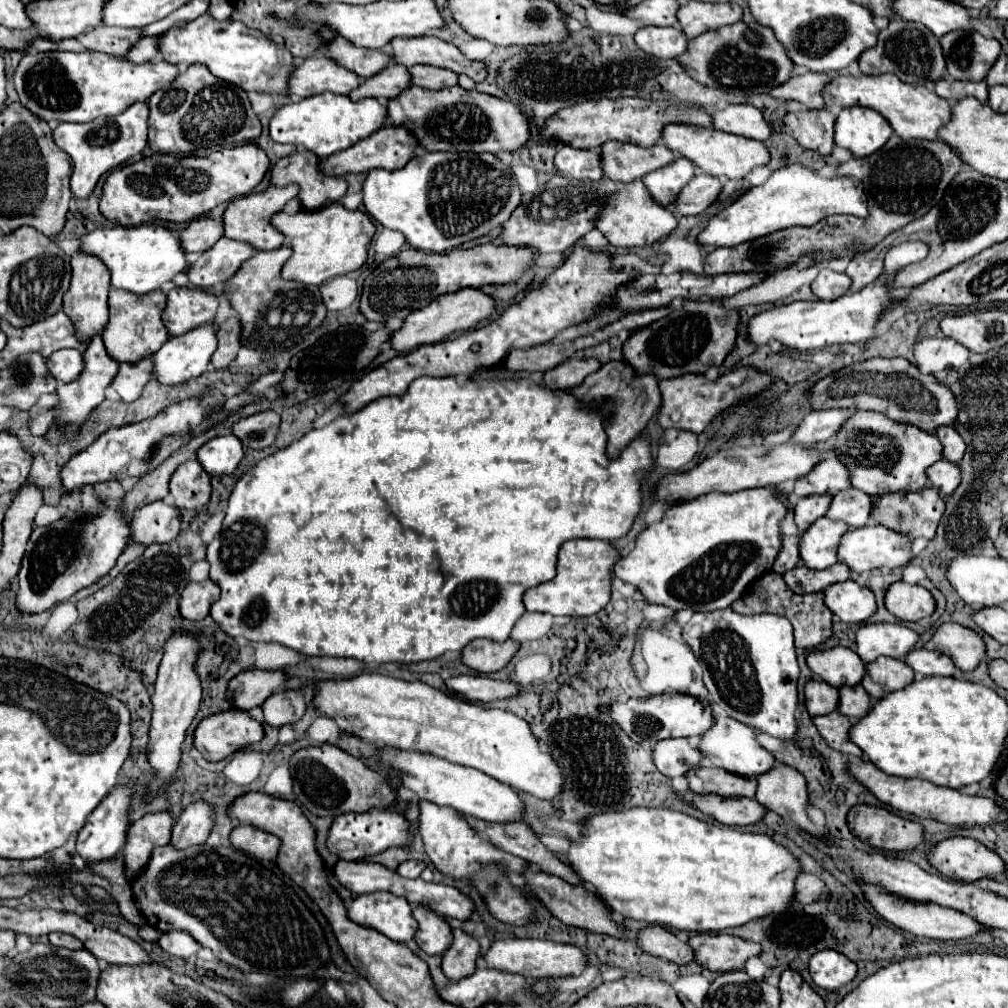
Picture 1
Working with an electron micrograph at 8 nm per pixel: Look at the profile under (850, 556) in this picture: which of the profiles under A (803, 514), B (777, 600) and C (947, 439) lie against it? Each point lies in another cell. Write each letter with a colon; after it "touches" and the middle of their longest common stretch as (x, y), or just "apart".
A: apart
B: apart
C: apart

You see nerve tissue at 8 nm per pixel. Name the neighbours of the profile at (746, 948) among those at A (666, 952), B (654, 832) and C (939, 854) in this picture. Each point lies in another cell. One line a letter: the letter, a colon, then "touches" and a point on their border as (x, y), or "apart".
A: touches (692, 950)
B: touches (707, 932)
C: apart

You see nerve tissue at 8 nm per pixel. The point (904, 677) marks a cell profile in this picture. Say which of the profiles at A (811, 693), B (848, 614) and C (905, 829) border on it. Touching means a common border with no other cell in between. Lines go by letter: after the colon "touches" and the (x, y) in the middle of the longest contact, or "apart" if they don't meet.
A: apart
B: apart
C: apart

